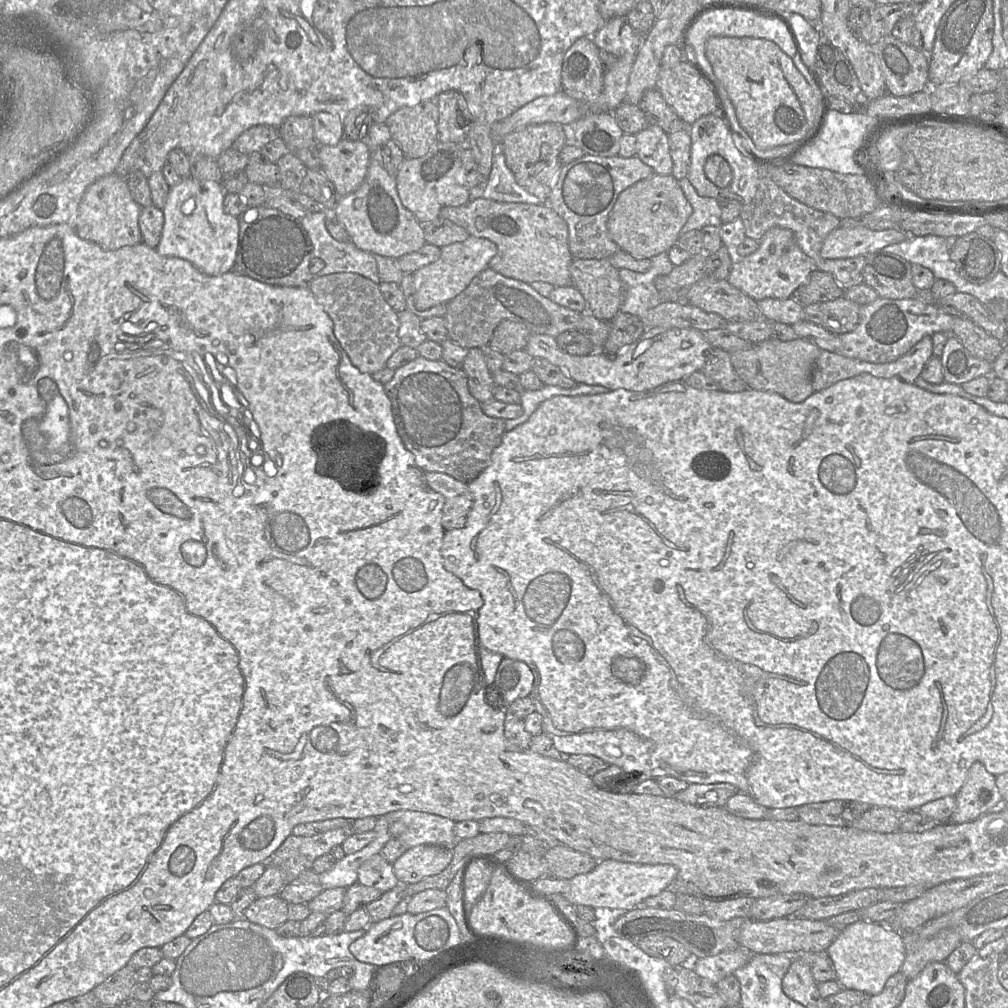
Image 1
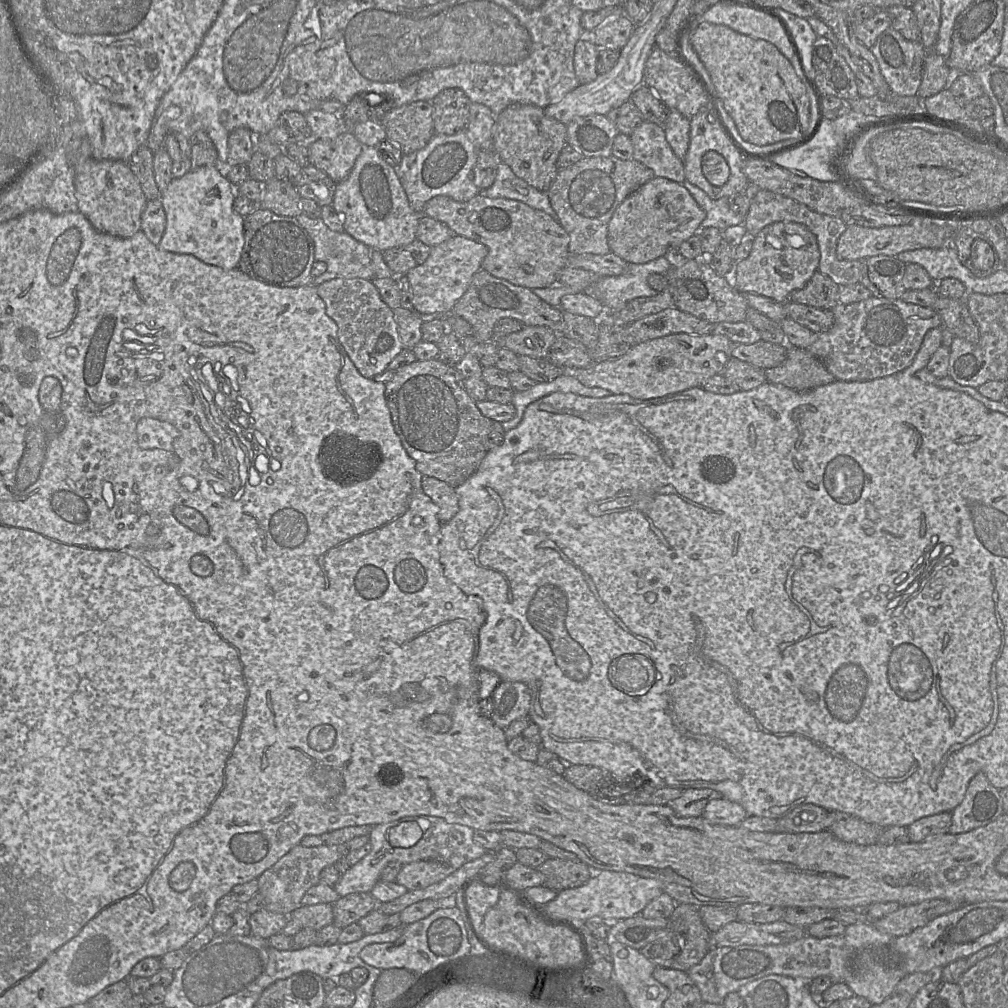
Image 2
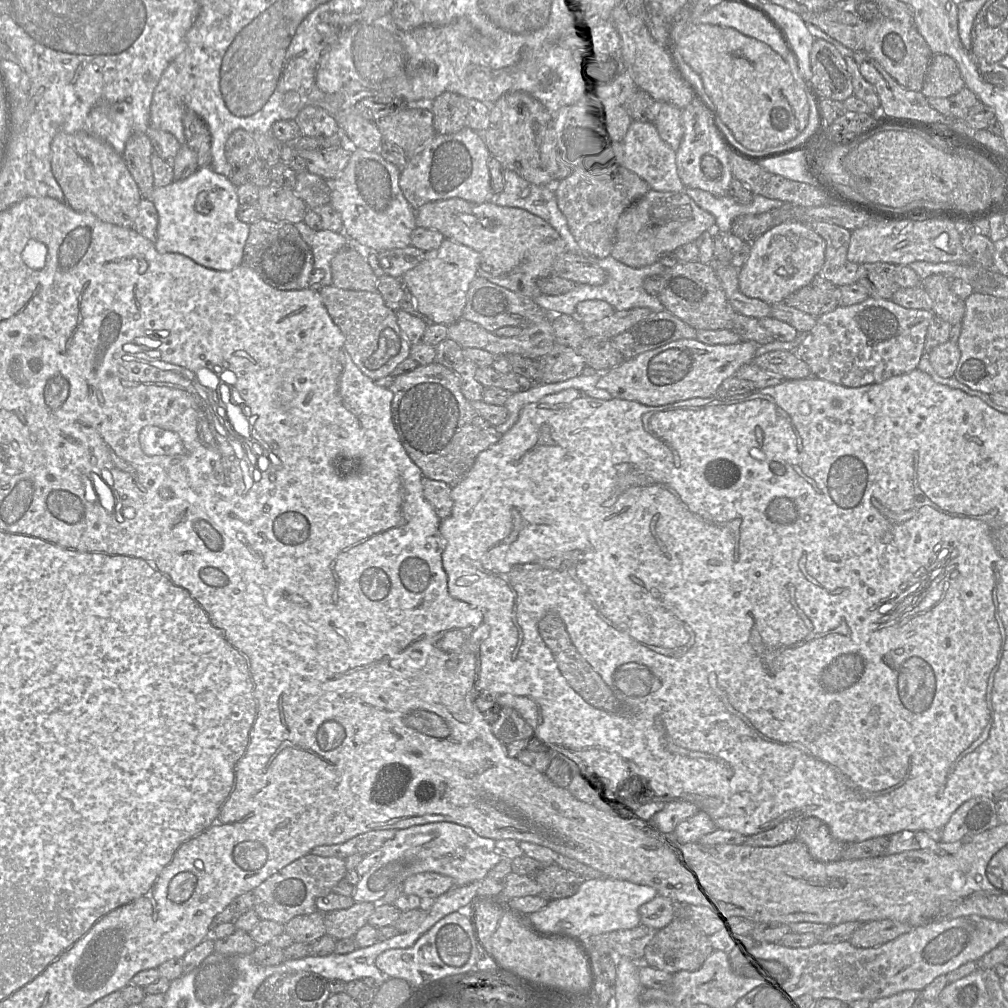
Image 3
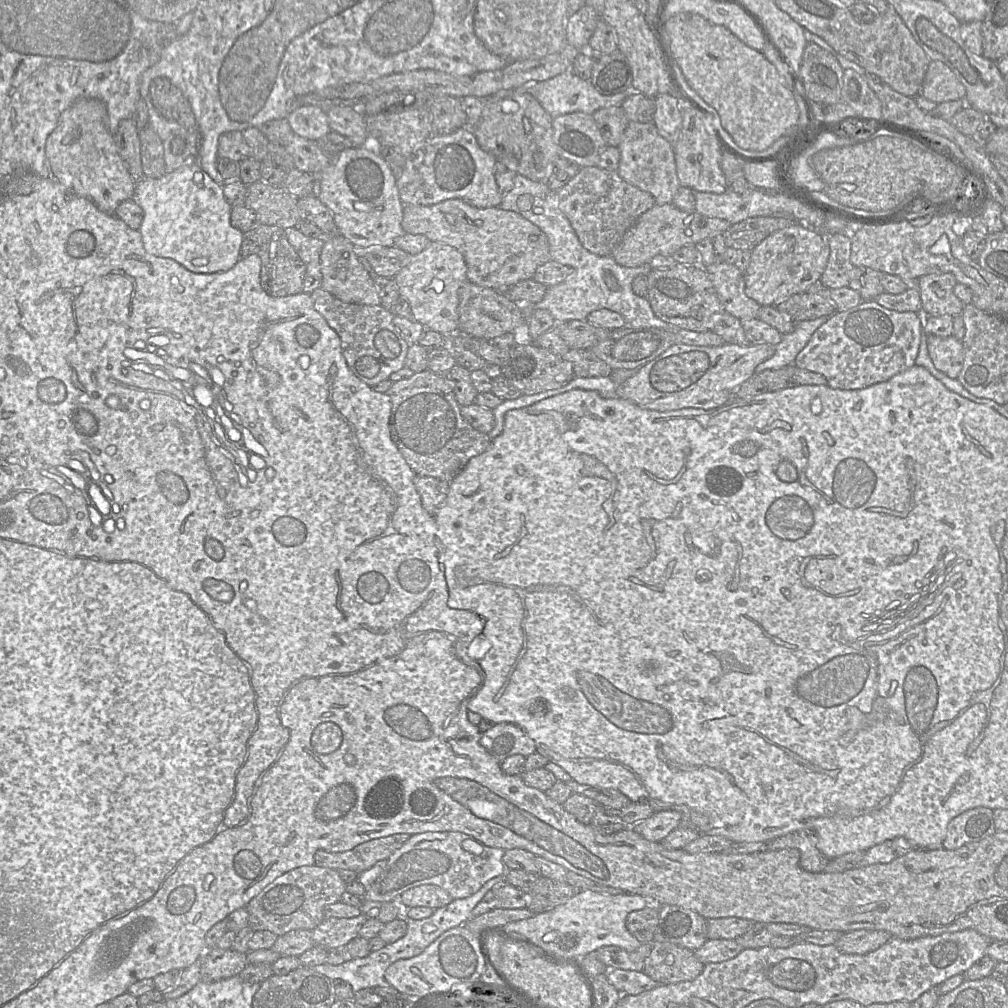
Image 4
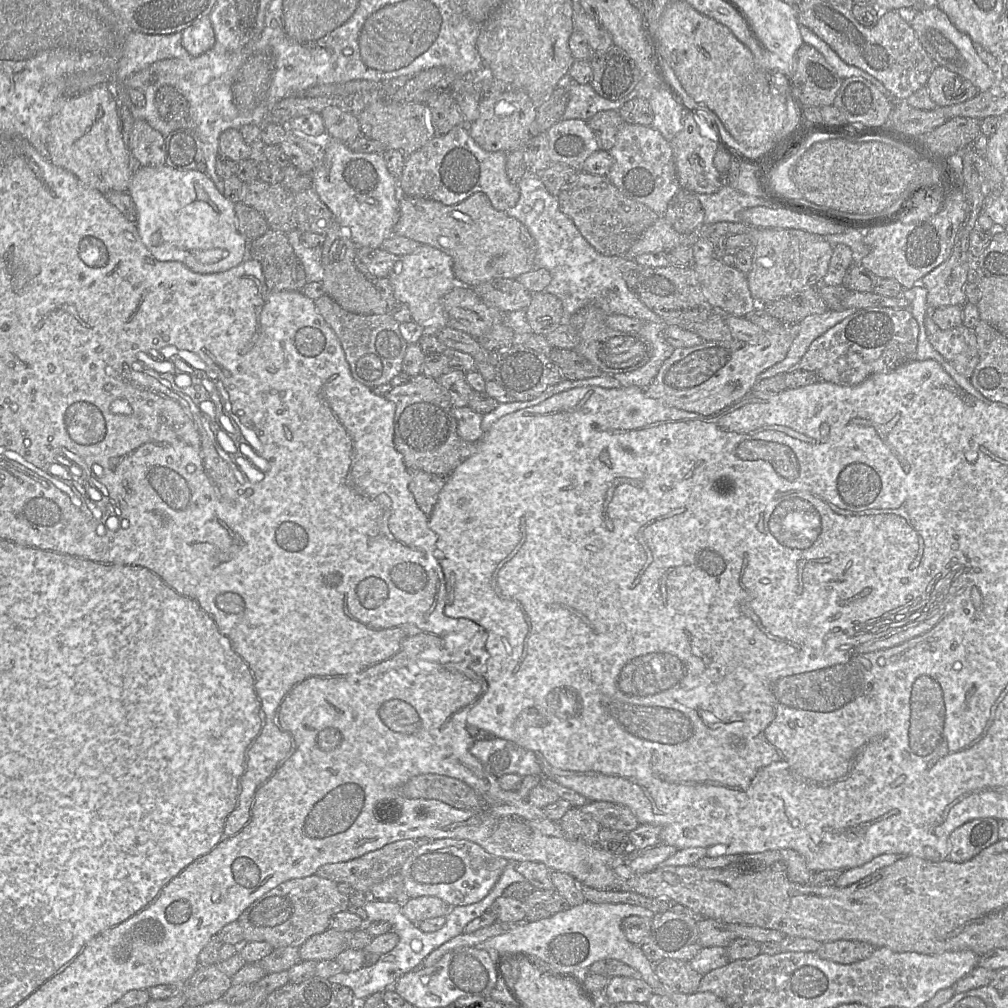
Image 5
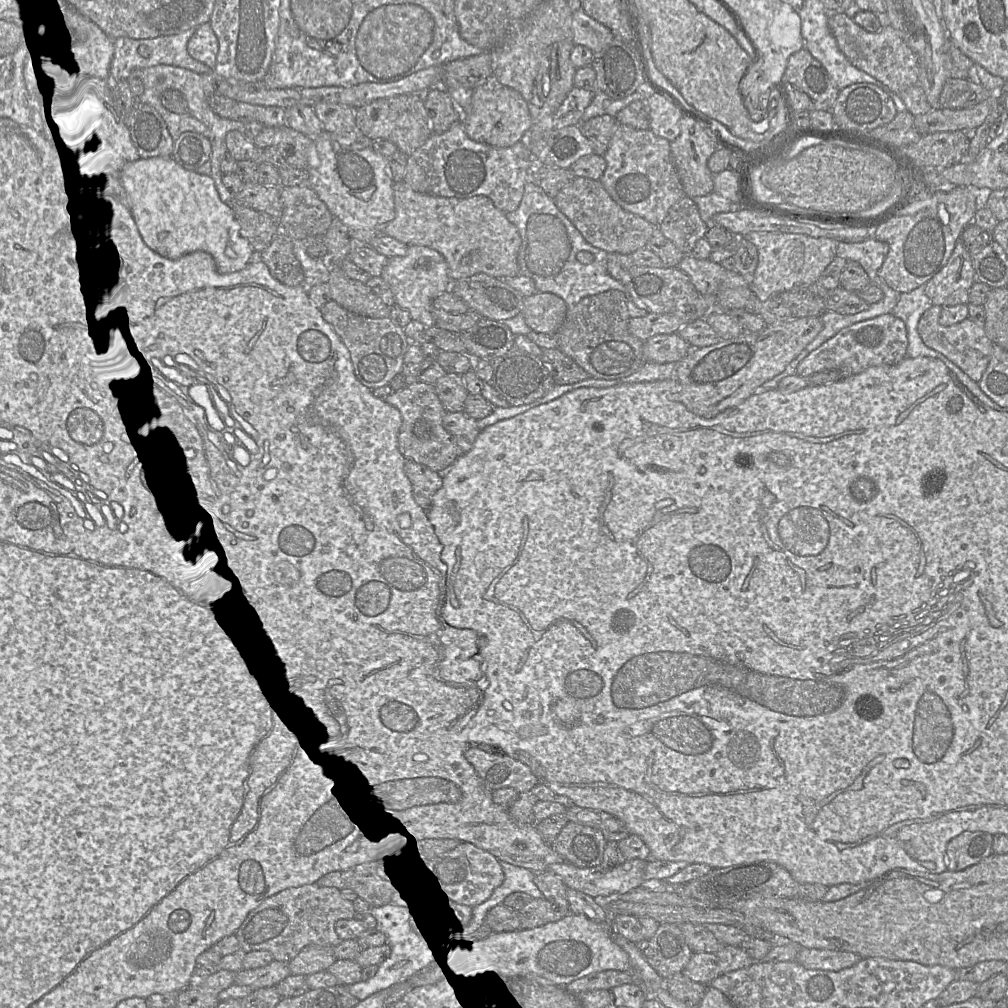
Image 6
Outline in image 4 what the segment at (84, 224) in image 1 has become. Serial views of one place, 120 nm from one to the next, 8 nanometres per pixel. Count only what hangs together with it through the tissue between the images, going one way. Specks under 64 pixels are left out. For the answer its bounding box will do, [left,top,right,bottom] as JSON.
[46,98,136,215]

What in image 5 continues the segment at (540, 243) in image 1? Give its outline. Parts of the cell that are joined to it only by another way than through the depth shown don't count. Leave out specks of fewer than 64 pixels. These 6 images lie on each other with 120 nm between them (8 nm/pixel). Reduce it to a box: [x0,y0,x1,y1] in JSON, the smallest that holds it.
[393,192,536,287]

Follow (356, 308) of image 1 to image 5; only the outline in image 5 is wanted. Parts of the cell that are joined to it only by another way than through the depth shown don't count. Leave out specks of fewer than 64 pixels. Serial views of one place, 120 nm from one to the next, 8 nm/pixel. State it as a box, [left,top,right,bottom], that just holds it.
[315,294,408,388]

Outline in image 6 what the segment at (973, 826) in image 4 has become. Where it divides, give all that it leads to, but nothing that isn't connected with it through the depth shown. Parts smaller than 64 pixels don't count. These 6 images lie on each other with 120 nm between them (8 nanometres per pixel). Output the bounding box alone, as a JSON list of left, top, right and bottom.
[947,831,993,872]

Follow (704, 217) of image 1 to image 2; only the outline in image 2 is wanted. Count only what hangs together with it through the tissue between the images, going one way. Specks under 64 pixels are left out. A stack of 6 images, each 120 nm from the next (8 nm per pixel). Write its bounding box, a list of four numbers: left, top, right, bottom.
[682,180,745,231]

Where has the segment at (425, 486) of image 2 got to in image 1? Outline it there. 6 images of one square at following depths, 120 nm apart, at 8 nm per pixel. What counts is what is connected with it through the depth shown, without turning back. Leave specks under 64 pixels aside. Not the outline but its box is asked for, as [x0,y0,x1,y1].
[425,472,473,531]

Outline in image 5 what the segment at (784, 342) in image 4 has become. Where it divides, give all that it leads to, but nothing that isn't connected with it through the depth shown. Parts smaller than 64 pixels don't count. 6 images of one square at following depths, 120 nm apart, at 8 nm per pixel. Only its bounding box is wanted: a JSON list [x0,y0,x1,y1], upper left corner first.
[758,309,859,381]

